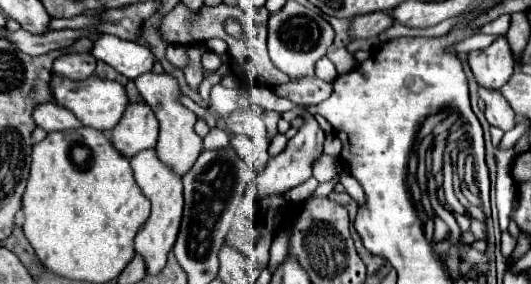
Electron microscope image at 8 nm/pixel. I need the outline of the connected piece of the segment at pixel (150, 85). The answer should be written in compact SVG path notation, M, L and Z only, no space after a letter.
M148 71L148 73L142 73L140 77L136 77L134 83L136 83L136 89L142 95L142 99L154 109L154 113L160 121L160 137L158 137L158 143L156 143L158 157L166 165L170 165L178 175L184 175L188 171L188 167L194 165L194 161L198 159L198 155L204 147L202 147L202 137L198 137L196 131L194 131L194 123L198 119L196 113L192 113L190 109L186 109L180 103L182 91L180 91L178 79L170 73L166 73L166 71L164 73Z

